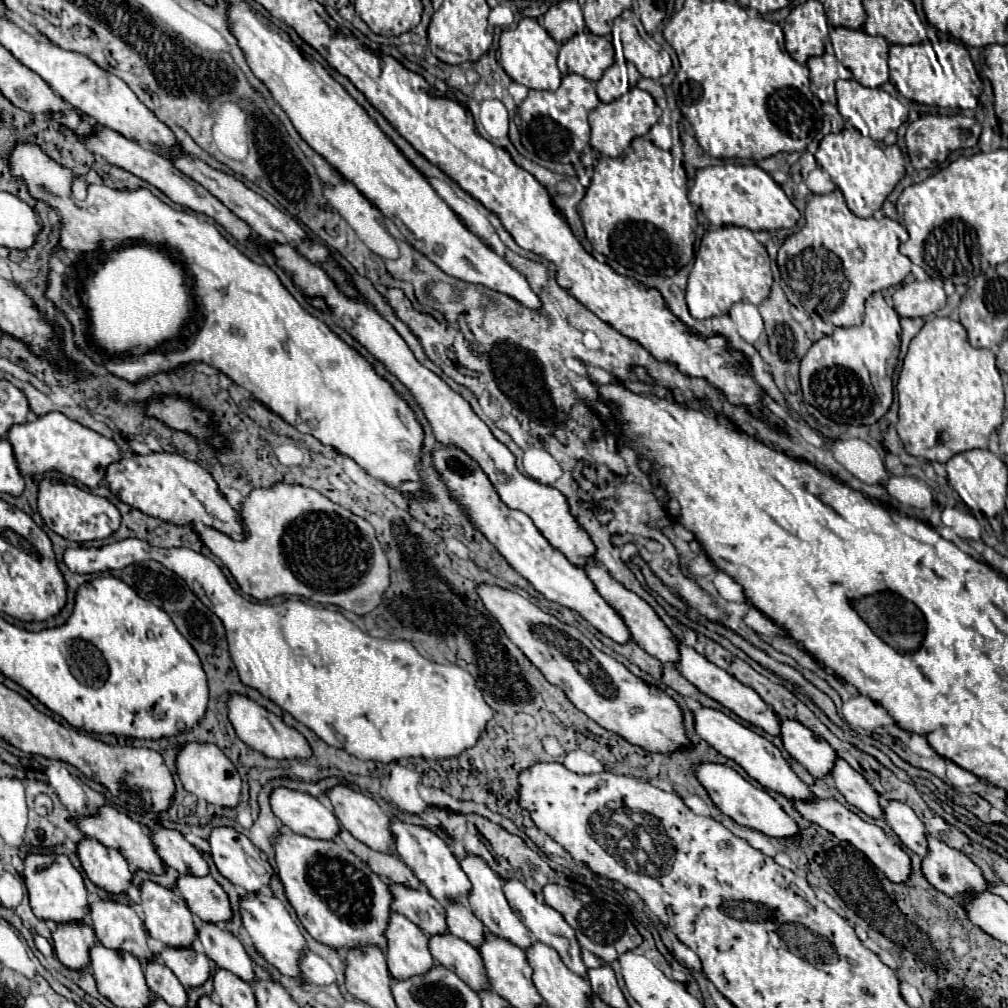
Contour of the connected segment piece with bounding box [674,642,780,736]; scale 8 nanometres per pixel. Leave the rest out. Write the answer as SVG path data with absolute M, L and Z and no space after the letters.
M678 644L678 652L680 652L680 660L674 664L674 668L690 682L694 684L702 694L706 694L708 698L720 702L722 706L726 706L728 710L732 710L736 716L740 716L742 720L762 728L764 732L772 734L772 736L778 736L780 734L780 720L776 716L776 712L748 686L740 684L734 676L730 676L728 672L724 672L722 668L718 668L716 664L710 664L710 660L706 660L702 654L694 652L694 648L686 646L686 644Z

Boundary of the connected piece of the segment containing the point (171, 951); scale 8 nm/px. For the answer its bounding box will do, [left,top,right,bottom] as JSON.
[160,948,210,988]

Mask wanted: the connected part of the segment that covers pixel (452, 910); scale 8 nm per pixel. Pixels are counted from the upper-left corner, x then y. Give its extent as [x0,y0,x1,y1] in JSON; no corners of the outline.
[446,902,486,948]

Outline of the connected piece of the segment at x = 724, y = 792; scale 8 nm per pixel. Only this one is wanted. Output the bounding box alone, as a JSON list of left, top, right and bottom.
[694,762,798,838]

